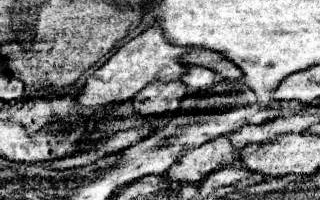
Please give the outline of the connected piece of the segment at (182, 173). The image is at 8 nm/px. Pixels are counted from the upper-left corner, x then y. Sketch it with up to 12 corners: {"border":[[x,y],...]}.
{"border":[[228,137],[184,153],[168,183],[200,183],[234,161]]}

